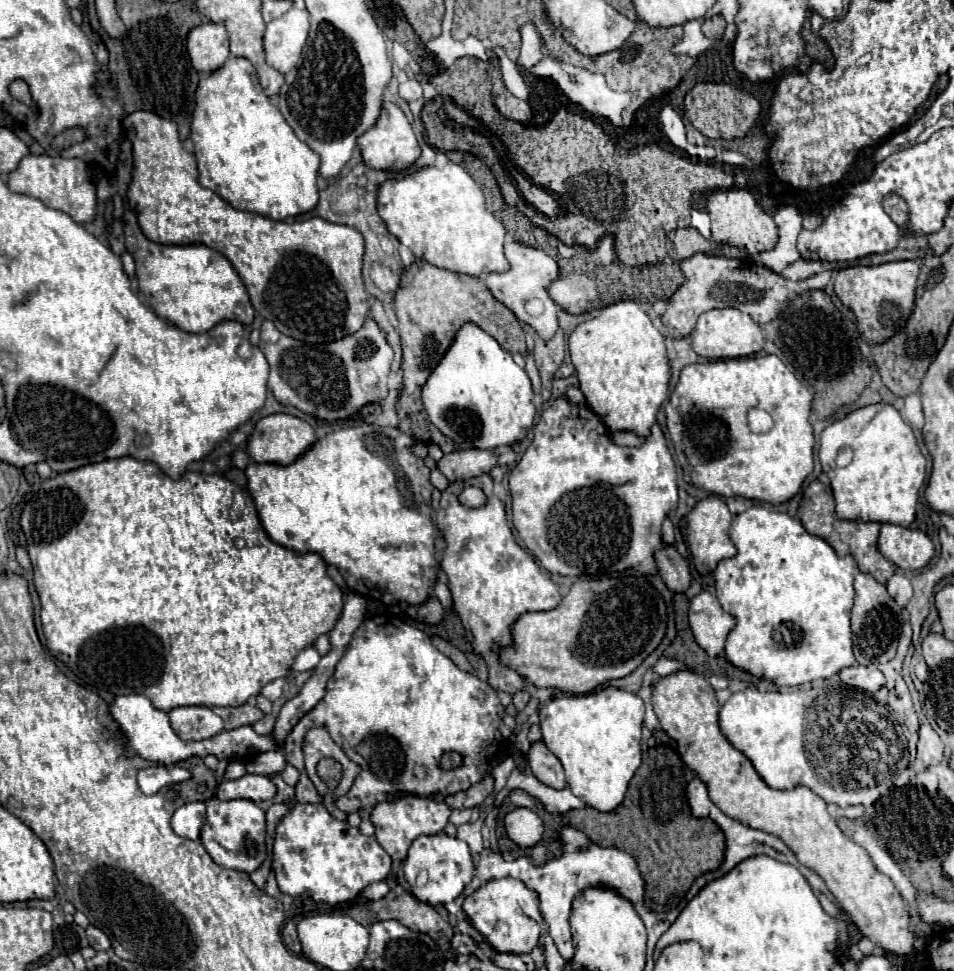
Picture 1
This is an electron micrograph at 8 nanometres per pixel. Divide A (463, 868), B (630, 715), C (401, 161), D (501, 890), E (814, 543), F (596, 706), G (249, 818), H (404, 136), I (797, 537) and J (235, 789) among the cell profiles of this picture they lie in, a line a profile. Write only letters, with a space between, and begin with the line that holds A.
A
B F
C H
D
E I
G
J

